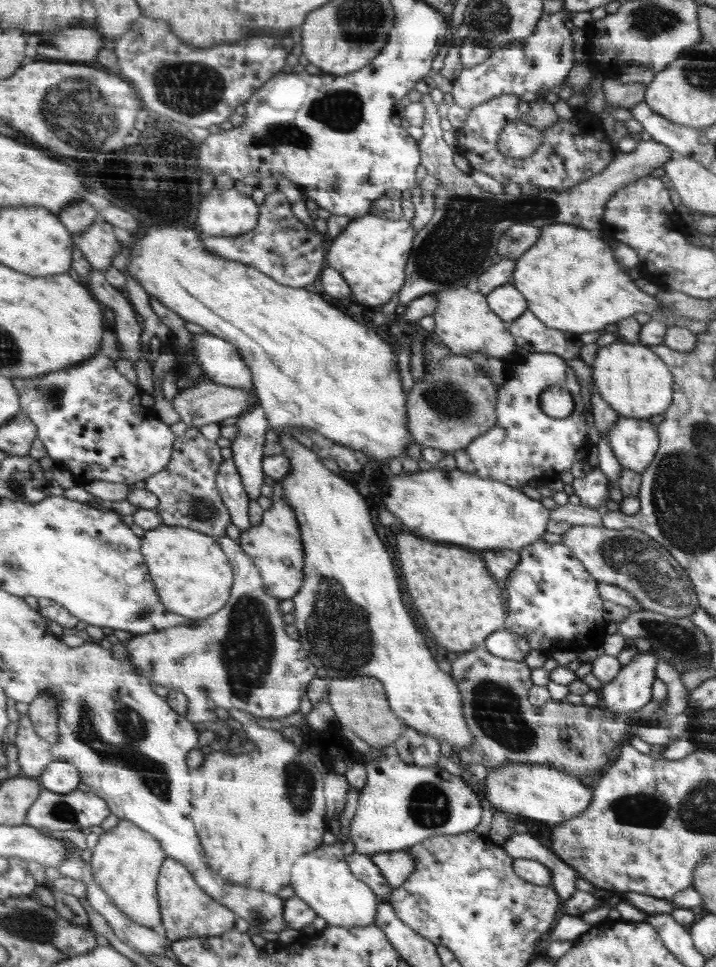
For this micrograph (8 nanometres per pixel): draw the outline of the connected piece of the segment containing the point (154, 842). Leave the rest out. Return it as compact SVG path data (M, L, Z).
M122 820L118 826L101 835L91 862L94 876L110 898L136 922L161 931L161 914L157 897L157 880L167 853L152 833L132 820Z

